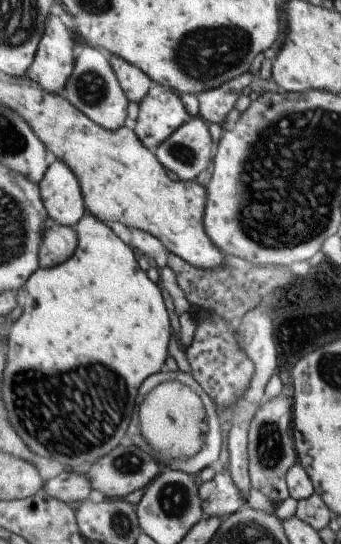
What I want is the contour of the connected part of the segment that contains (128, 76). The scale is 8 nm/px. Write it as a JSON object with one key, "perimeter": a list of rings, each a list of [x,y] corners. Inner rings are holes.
{"perimeter":[[[109,54],[114,71],[118,75],[122,89],[126,91],[128,98],[140,104],[150,93],[154,80],[143,72],[138,66],[127,62],[124,58]]]}

